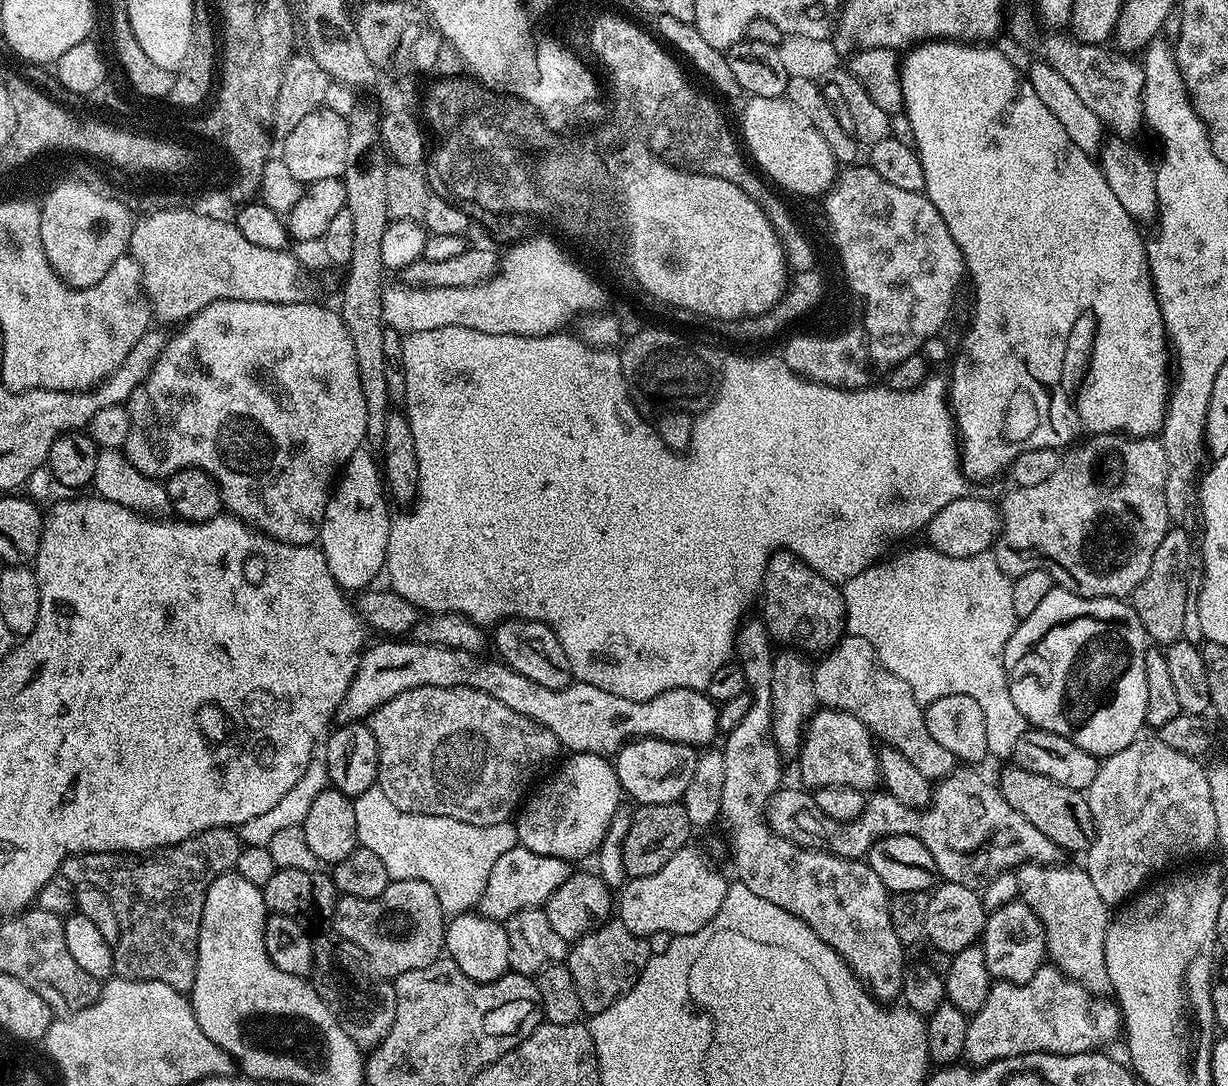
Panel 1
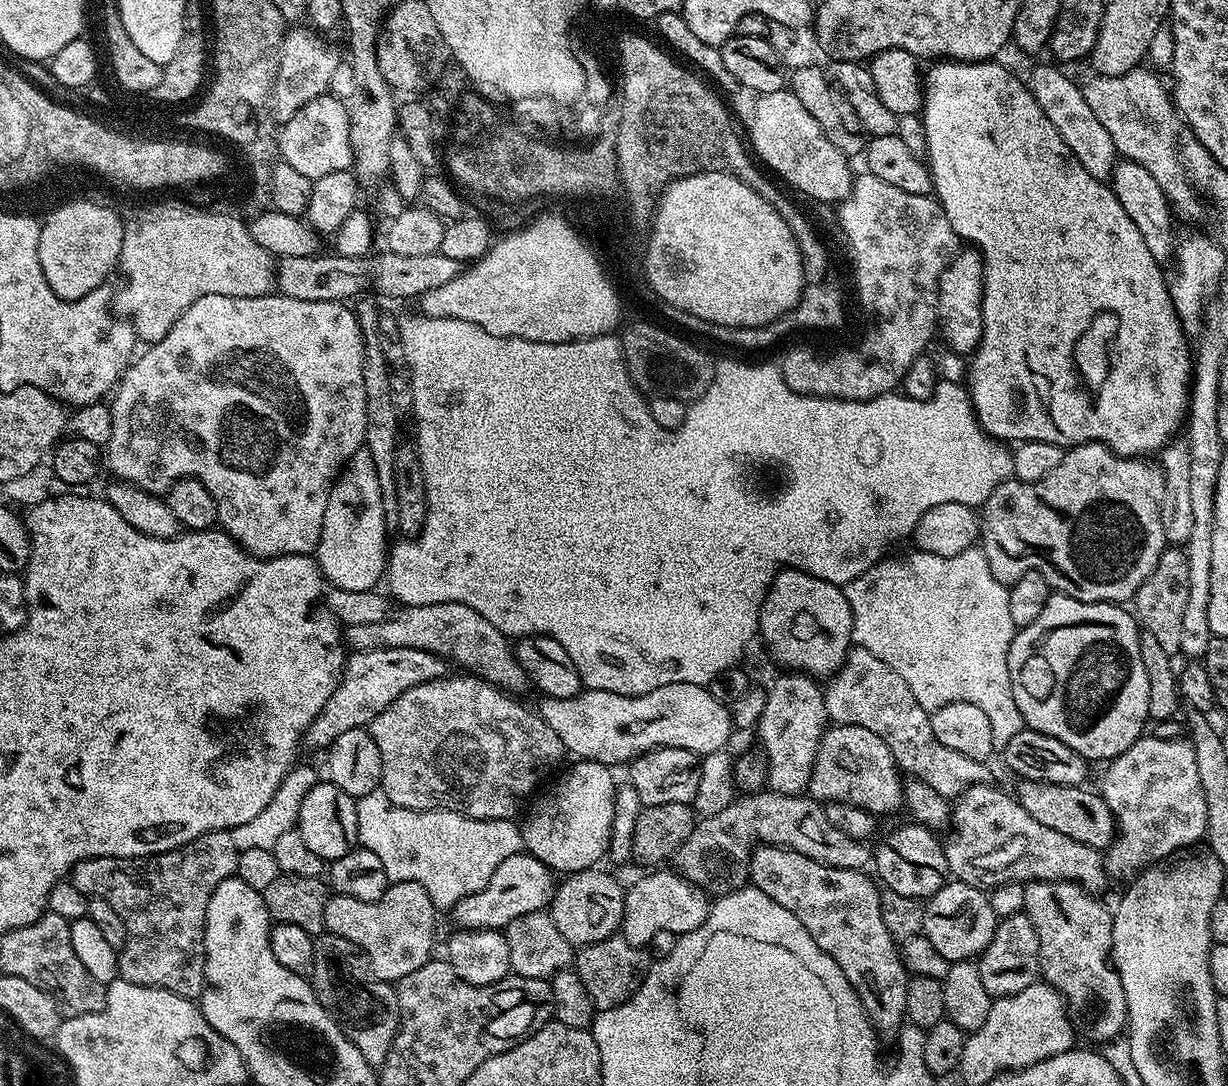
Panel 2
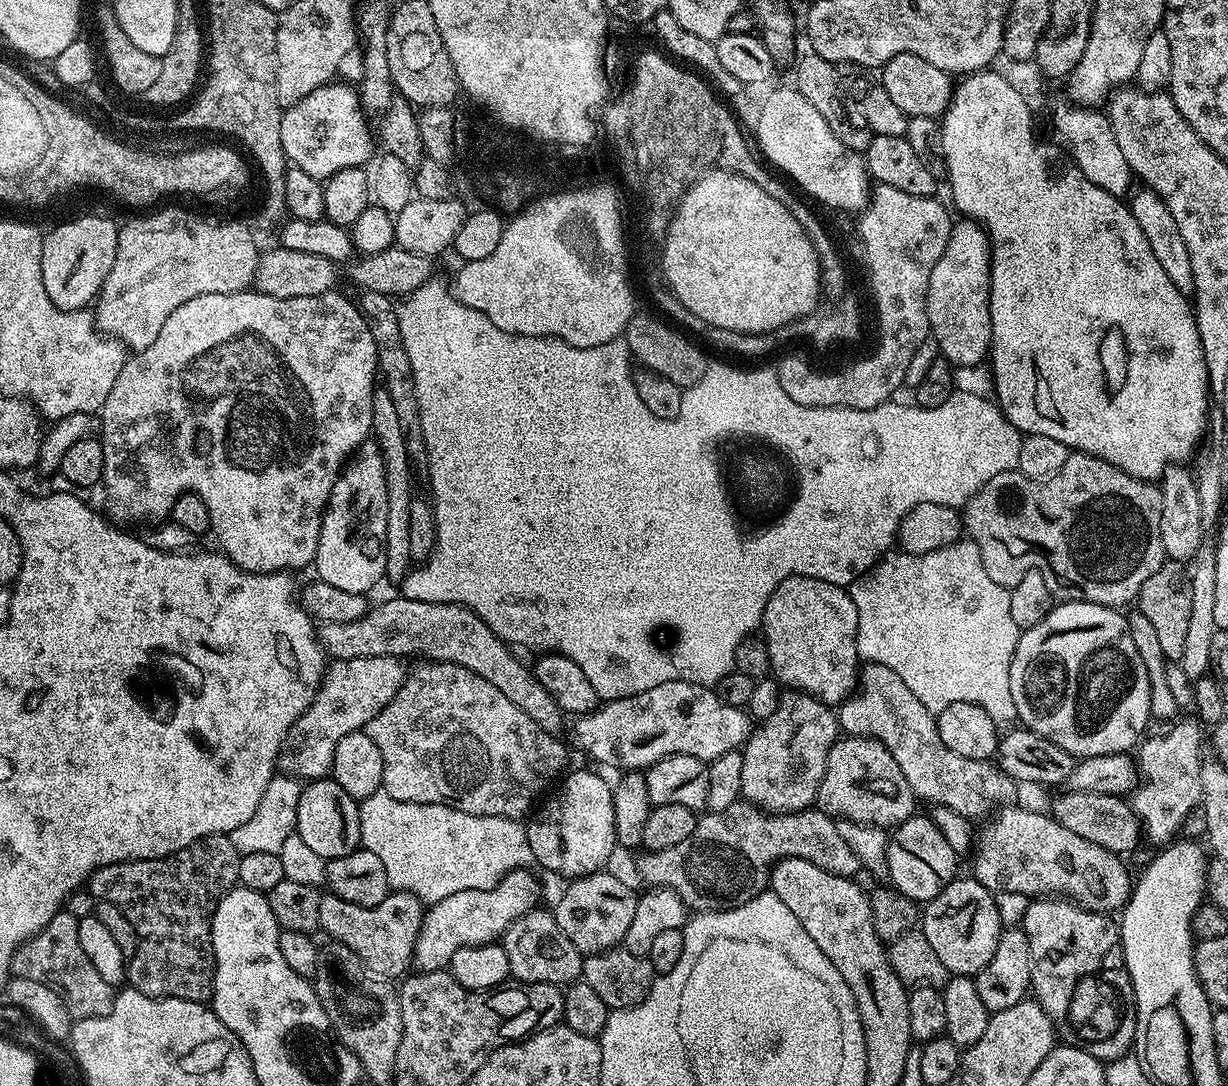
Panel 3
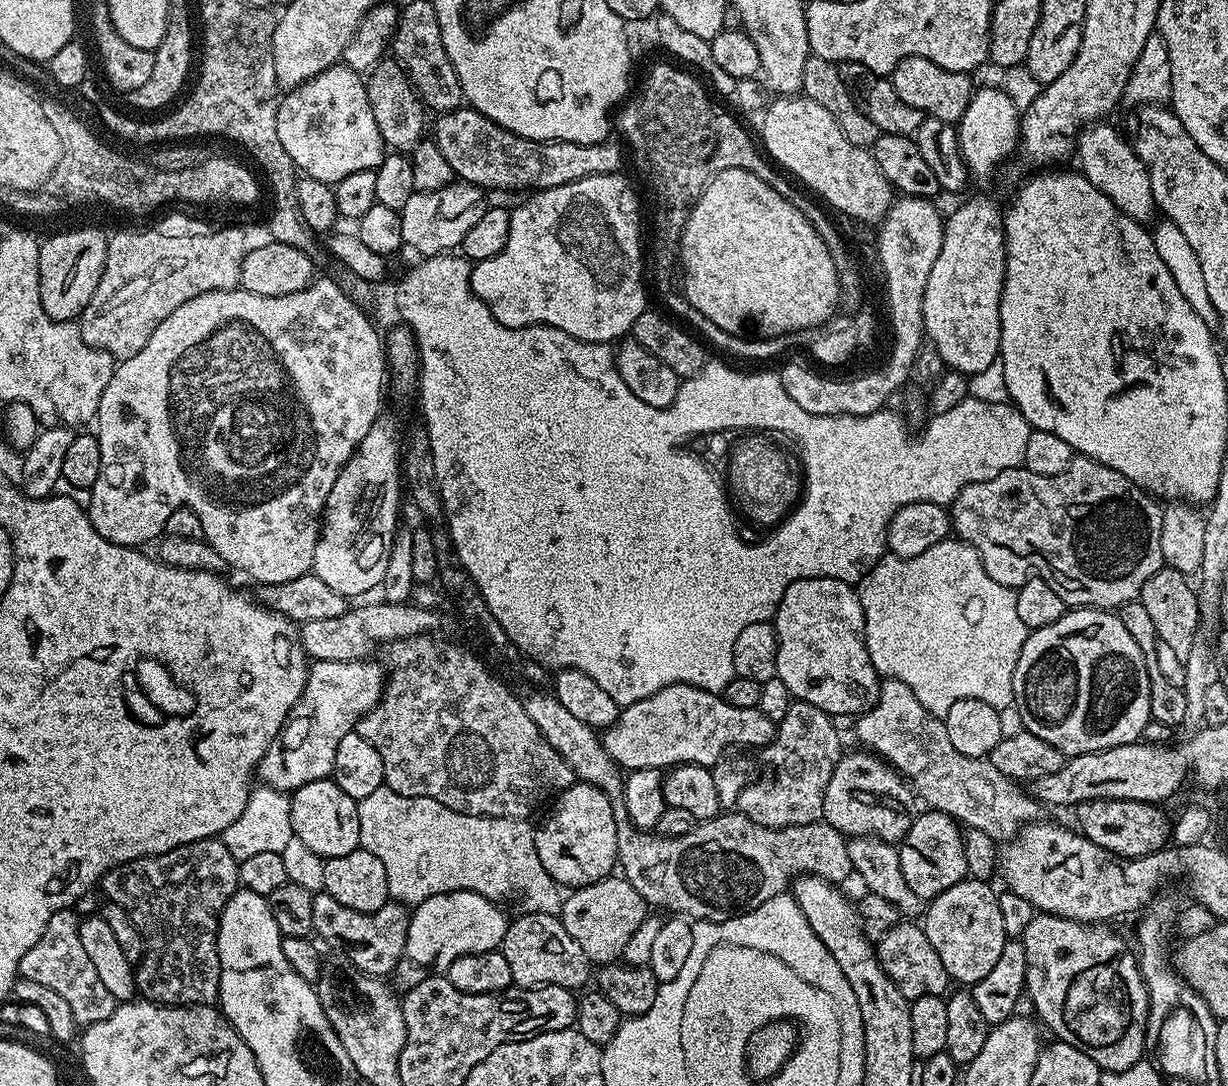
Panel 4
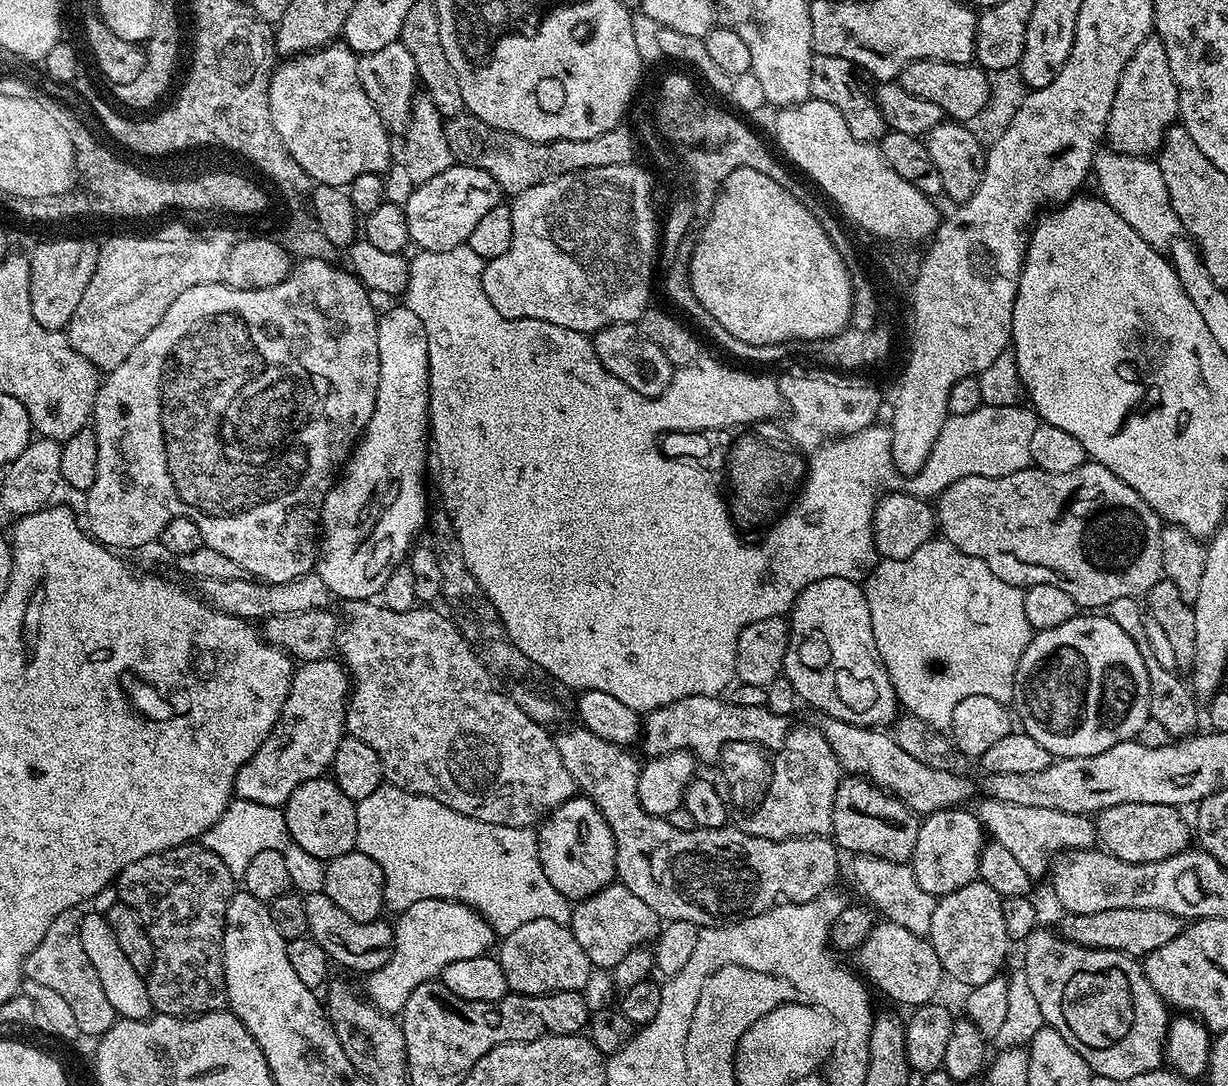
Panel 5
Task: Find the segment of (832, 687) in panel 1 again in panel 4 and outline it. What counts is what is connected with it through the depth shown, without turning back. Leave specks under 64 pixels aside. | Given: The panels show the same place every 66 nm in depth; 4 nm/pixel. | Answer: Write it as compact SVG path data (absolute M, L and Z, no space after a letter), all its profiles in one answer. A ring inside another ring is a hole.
M881 679L878 684L876 699L871 708L855 717L856 736L863 747L873 750L878 756L885 758L914 789L915 795L925 800L927 807L933 812L944 812L953 820L959 822L965 829L982 830L992 840L1008 842L1017 835L1019 826L1035 821L1042 811L1041 805L1031 795L1020 793L1021 788L1015 781L1009 780L998 766L994 766L991 759L982 756L967 756L958 754L954 746L950 746L946 726L941 717L935 716L900 680Z

